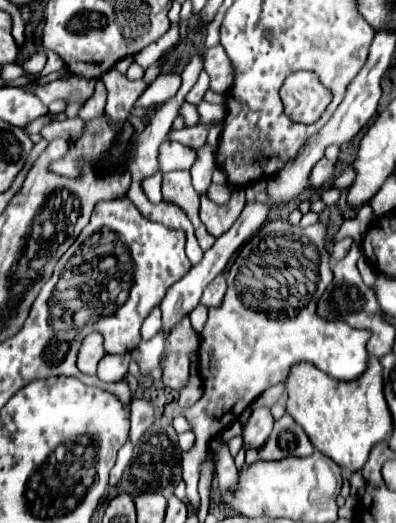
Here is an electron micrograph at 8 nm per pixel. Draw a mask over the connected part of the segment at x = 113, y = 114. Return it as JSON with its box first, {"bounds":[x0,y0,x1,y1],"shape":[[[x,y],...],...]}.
{"bounds":[103,61,163,127],"shape":[[[161,61],[153,63],[151,67],[145,69],[145,77],[139,81],[120,81],[120,73],[115,68],[103,75],[103,83],[109,91],[105,113],[107,113],[107,121],[111,127],[127,121],[127,117],[131,115],[133,103],[151,85],[151,81],[157,79],[157,75],[161,73],[161,67],[163,67]]]}

